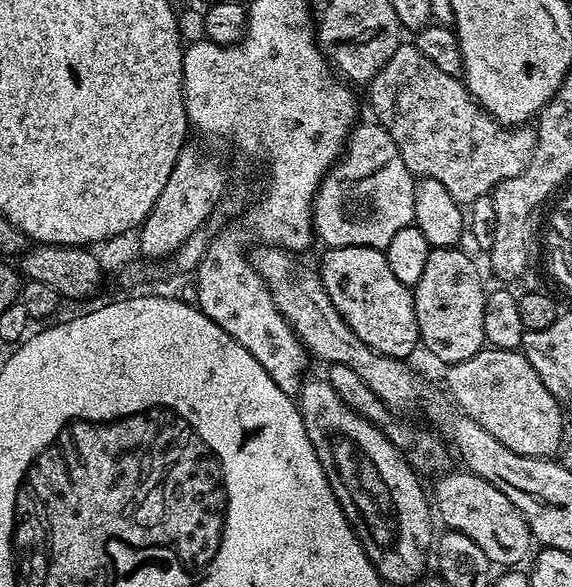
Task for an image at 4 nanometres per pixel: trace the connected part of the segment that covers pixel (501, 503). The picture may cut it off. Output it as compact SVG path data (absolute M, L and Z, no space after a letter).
M469 471L450 473L447 477L437 478L438 486L432 489L432 501L436 506L436 513L442 516L445 528L468 535L472 543L477 543L480 551L488 555L488 559L495 566L518 567L526 557L526 552L532 546L530 524L520 510L515 507L508 495L504 495L492 483L482 477L476 477Z

